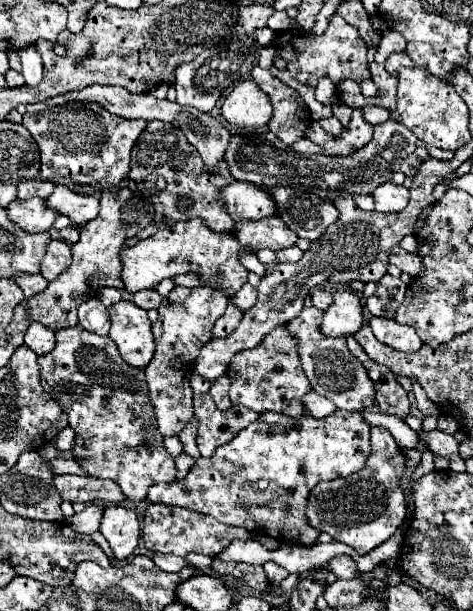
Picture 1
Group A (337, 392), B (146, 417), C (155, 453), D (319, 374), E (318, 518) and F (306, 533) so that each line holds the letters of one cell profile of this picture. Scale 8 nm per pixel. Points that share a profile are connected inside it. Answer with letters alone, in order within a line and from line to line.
A D
B C
E
F

